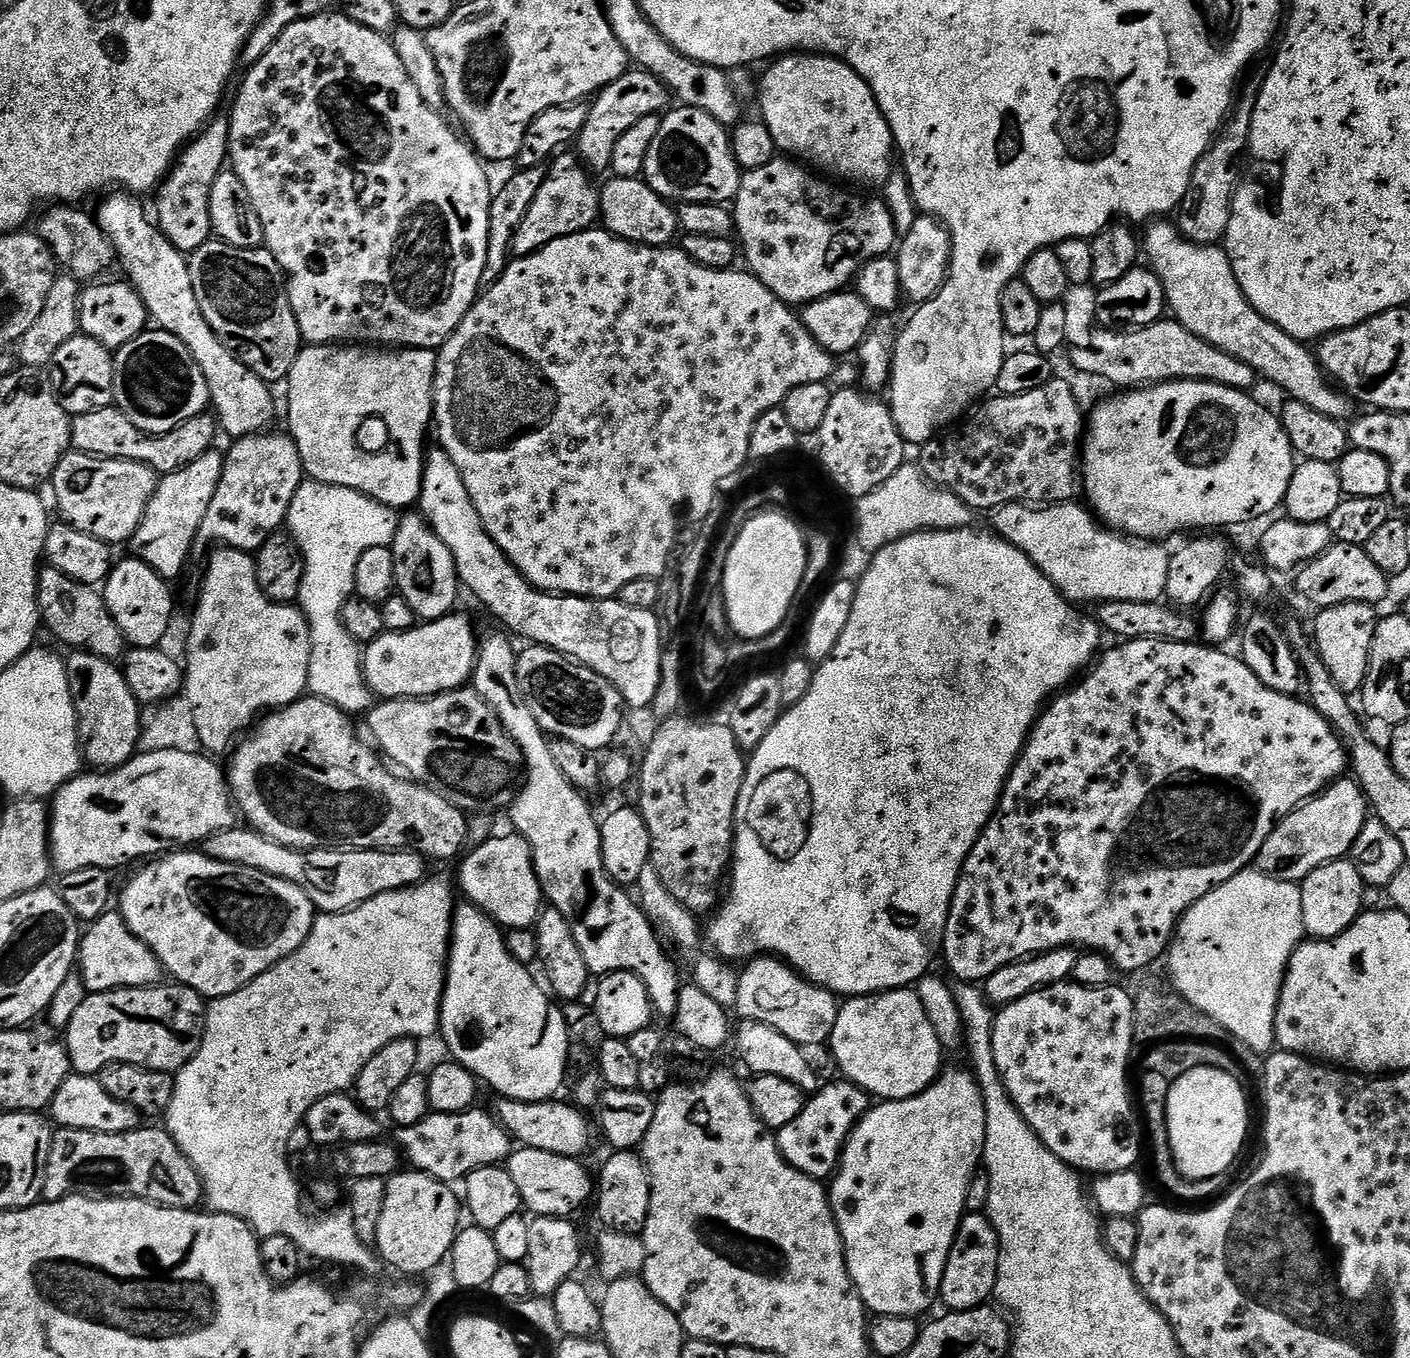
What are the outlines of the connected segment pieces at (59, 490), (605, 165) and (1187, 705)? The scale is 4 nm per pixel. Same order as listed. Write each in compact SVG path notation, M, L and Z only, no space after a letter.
M72 450L52 469L50 487L67 523L107 544L119 546L123 540L131 541L138 530L157 483L158 474L149 464L105 460L102 456L87 456Z
M639 70L624 72L622 78L600 89L591 101L586 114L586 126L578 137L578 152L586 161L587 167L607 173L612 166L612 151L618 138L622 138L622 134L626 134L626 130L630 130L630 126L634 126L638 118L663 113L669 107L668 100L670 101L670 93L663 82L654 78L654 74Z
M1125 640L1117 643L1117 645L1117 648L1112 648L1109 652L1107 650L1101 651L1095 663L1075 683L1048 701L1044 711L1036 719L1036 724L1032 728L1032 733L1029 734L1027 742L1024 744L1022 754L1017 758L1016 765L1012 767L1012 772L1008 775L1006 783L1004 783L1004 792L1000 795L1000 803L996 813L994 813L988 825L982 830L978 842L974 842L974 846L962 866L960 877L958 878L958 886L954 890L954 898L950 902L950 914L948 915L942 941L944 960L948 963L949 970L957 976L955 978L957 981L983 982L990 978L990 974L994 974L994 970L1002 970L1002 966L1013 964L1019 960L1026 960L1029 956L1037 956L1055 948L1074 948L1101 953L1108 957L1113 969L1119 971L1121 968L1124 972L1140 972L1143 968L1150 967L1160 955L1161 959L1169 951L1181 916L1188 909L1193 908L1202 898L1206 898L1206 894L1210 894L1210 890L1222 886L1222 882L1234 878L1234 874L1243 872L1245 868L1249 867L1255 861L1256 855L1262 850L1262 842L1266 842L1266 838L1276 829L1277 824L1281 820L1285 820L1305 800L1310 800L1313 796L1319 796L1334 781L1341 779L1349 767L1348 749L1344 747L1344 741L1340 739L1338 733L1330 726L1330 722L1322 714L1318 714L1318 710L1313 708L1311 703L1305 702L1303 699L1300 701L1300 698L1296 696L1287 696L1278 690L1270 690L1270 686L1262 683L1258 678L1258 674L1254 674L1254 670L1250 670L1250 666L1246 666L1246 662L1239 655L1233 654L1231 656L1228 652L1220 652L1224 650L1216 646L1209 646L1204 642L1183 644L1173 640Z

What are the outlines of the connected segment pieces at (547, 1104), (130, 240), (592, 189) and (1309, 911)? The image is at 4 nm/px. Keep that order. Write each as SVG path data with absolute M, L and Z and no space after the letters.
M500 1098L495 1101L497 1104L496 1108L494 1107L494 1115L517 1145L534 1150L546 1150L549 1154L583 1157L583 1152L592 1144L593 1121L592 1124L588 1121L587 1111L571 1103L559 1104L558 1101L559 1099L553 1098L524 1104L521 1100Z
M112 190L103 197L100 209L94 212L96 225L106 234L118 264L124 267L127 279L142 298L151 323L161 332L174 334L194 354L202 378L206 378L208 399L214 409L221 433L231 438L255 436L269 427L276 404L272 401L269 381L258 378L254 370L238 359L214 334L190 283L188 256L179 252L175 243L160 231L153 217L144 213L141 197L127 190Z
M568 154L557 155L551 161L542 190L534 194L534 202L530 202L530 210L526 210L526 218L522 218L522 226L518 226L512 239L513 257L528 256L558 238L591 229L595 225L592 223L600 220L600 193L588 177L589 169L579 155L564 155Z
M1351 859L1335 860L1326 866L1318 866L1300 884L1302 894L1302 922L1305 933L1313 940L1333 940L1341 936L1365 911L1364 879L1358 874Z

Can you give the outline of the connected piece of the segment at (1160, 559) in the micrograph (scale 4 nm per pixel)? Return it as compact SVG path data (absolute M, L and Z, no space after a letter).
M1023 502L1004 504L1003 507L997 509L993 513L991 527L997 535L1003 537L1004 540L1010 541L1016 548L1022 549L1030 558L1030 562L1034 562L1034 566L1038 566L1038 570L1042 570L1042 574L1046 574L1046 578L1050 578L1050 582L1054 582L1057 588L1066 599L1073 602L1081 602L1080 600L1094 600L1093 602L1103 602L1113 600L1114 602L1160 602L1165 599L1164 591L1166 590L1166 574L1170 570L1170 552L1164 549L1165 545L1160 542L1151 540L1138 540L1129 538L1121 533L1113 532L1107 526L1101 526L1097 517L1093 515L1087 507L1079 508L1079 503L1069 502L1066 504L1054 504L1051 506L1031 506Z

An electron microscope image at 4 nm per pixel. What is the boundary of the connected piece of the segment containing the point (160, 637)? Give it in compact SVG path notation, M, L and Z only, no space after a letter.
M127 559L121 564L113 563L112 572L102 585L102 595L125 641L133 648L155 648L165 643L164 635L172 624L172 592L168 589L171 587L146 562Z

